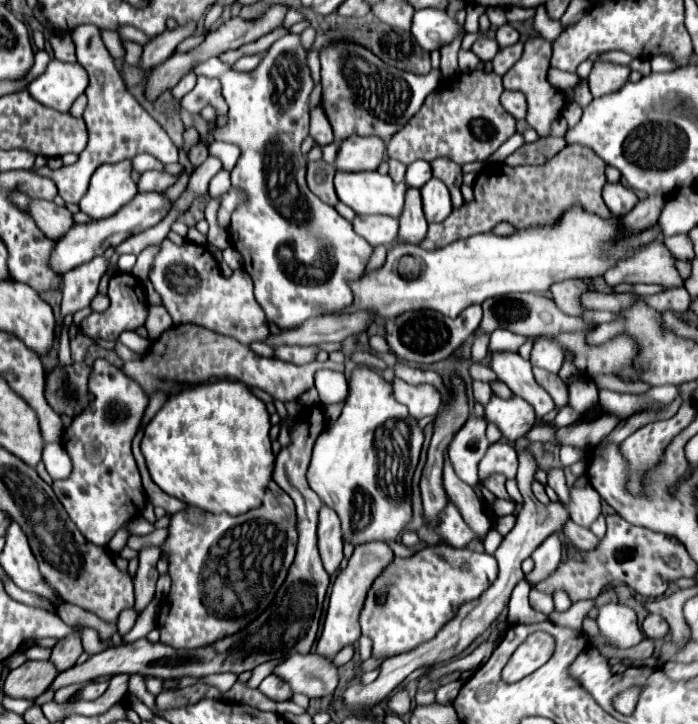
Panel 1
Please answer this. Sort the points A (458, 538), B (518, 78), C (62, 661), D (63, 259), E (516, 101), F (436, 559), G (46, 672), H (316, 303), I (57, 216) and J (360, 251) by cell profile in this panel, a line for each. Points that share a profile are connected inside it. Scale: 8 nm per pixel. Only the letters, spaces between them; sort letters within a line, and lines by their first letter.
A
B
C
D
E
F
G
H J
I

